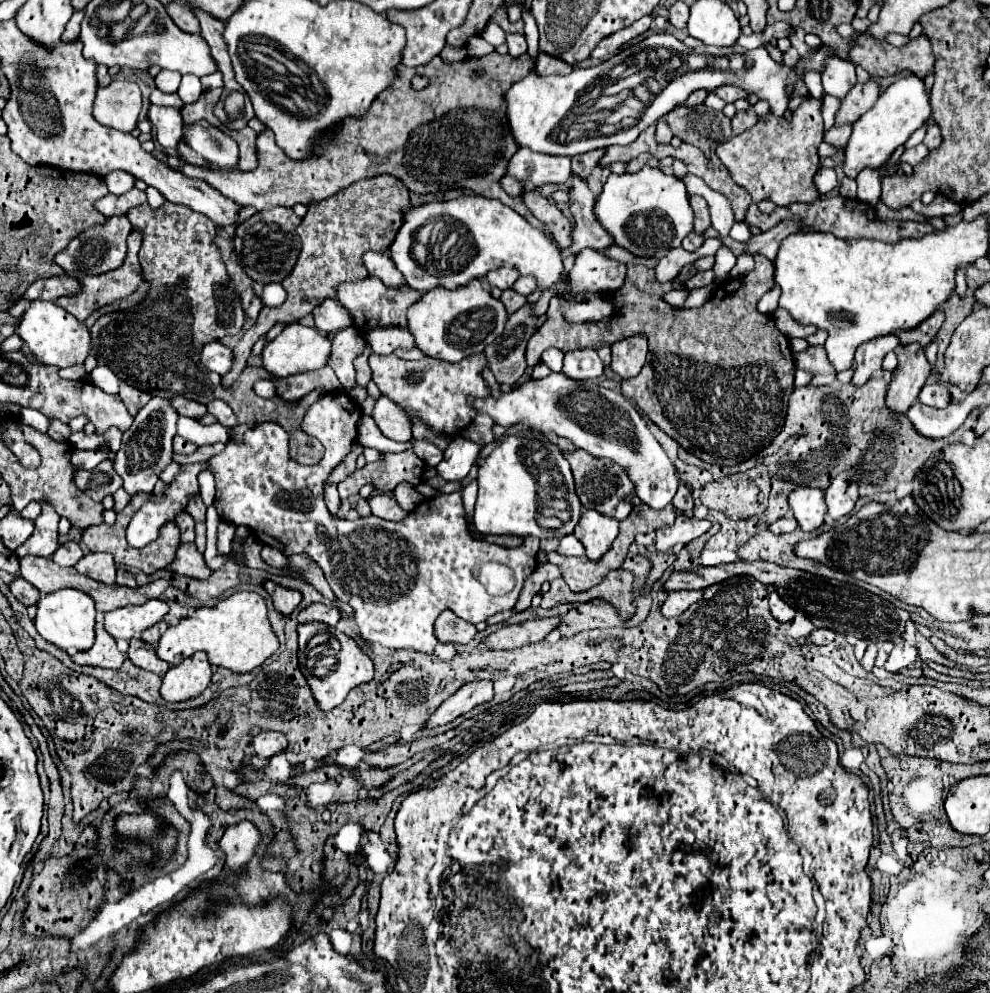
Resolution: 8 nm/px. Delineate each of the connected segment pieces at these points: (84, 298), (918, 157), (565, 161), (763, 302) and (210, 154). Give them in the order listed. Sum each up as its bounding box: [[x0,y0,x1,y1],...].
[[56,231,144,321],[900,143,930,165],[508,147,571,187],[757,284,781,314],[184,121,238,169]]

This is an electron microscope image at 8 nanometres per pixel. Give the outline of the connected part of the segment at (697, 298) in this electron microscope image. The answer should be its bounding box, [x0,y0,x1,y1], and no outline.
[676,285,714,309]

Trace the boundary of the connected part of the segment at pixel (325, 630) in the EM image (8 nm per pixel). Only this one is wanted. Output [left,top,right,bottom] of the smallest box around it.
[298,623,374,711]

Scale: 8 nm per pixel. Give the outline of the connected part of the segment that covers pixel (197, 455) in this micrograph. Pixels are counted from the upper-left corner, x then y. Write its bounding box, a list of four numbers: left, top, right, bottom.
[173,443,225,464]

